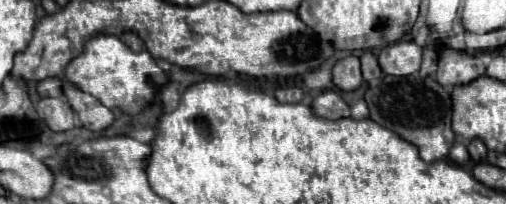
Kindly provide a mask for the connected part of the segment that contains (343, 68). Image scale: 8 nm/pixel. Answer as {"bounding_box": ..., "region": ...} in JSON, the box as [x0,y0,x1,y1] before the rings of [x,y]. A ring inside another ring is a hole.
{"bounding_box":[333,55,361,91],"region":[[[349,55],[333,67],[333,83],[341,91],[355,91],[361,85],[361,69],[359,69],[359,59],[355,55]]]}

